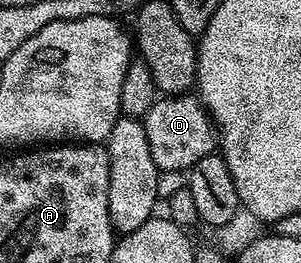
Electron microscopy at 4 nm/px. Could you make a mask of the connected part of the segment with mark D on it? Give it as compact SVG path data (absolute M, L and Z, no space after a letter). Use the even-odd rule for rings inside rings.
M193 93L159 97L152 108L148 108L141 124L148 136L148 152L152 152L152 160L156 160L159 171L186 172L205 154L215 153L216 127Z

